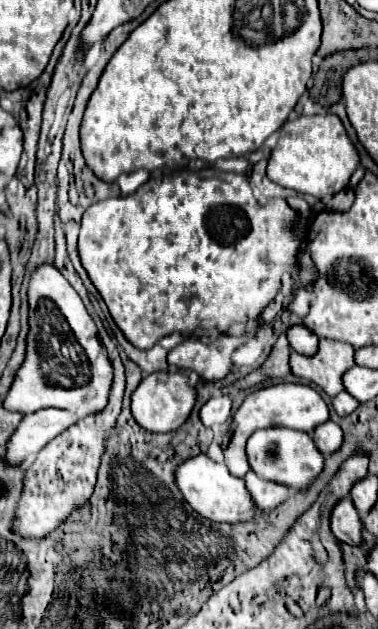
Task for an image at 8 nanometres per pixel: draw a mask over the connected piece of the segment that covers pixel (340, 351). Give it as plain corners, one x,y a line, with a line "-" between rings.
321,338
319,350
313,356
303,356
291,350
289,368
295,376
317,384
327,396
333,398
343,390
343,372
355,366
353,354
355,350
351,350
351,346
347,346
345,342

